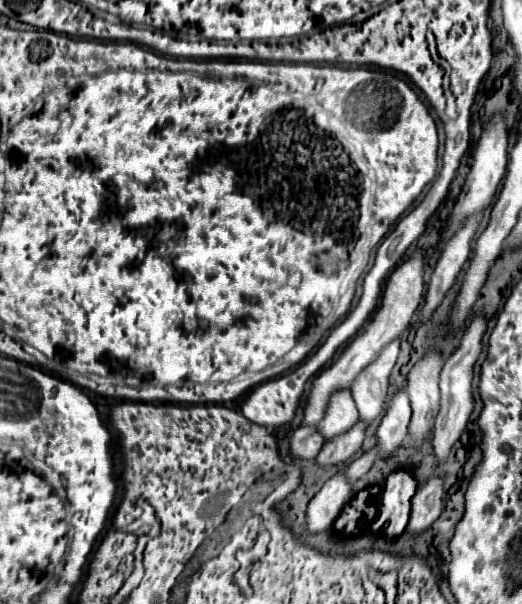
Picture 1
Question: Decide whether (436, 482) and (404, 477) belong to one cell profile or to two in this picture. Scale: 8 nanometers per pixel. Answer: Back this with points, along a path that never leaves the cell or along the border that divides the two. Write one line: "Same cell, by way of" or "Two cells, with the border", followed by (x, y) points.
Two cells, with the border (407, 530), (408, 521), (410, 520), (412, 499), (414, 498), (414, 495), (416, 495), (416, 491), (418, 490), (419, 485)

